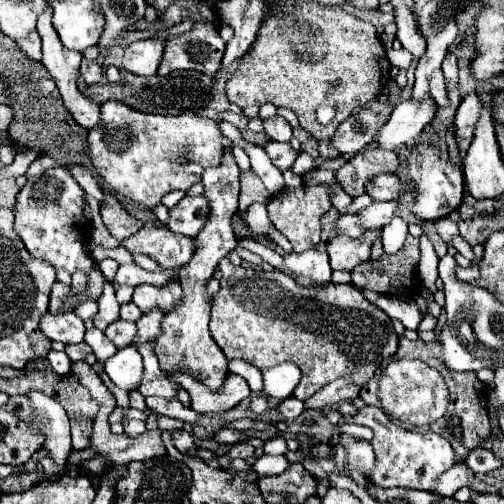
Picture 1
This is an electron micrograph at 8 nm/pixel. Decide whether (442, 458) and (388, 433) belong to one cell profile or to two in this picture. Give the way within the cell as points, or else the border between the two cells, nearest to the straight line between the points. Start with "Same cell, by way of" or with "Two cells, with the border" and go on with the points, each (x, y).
Same cell, by way of (415, 442)

